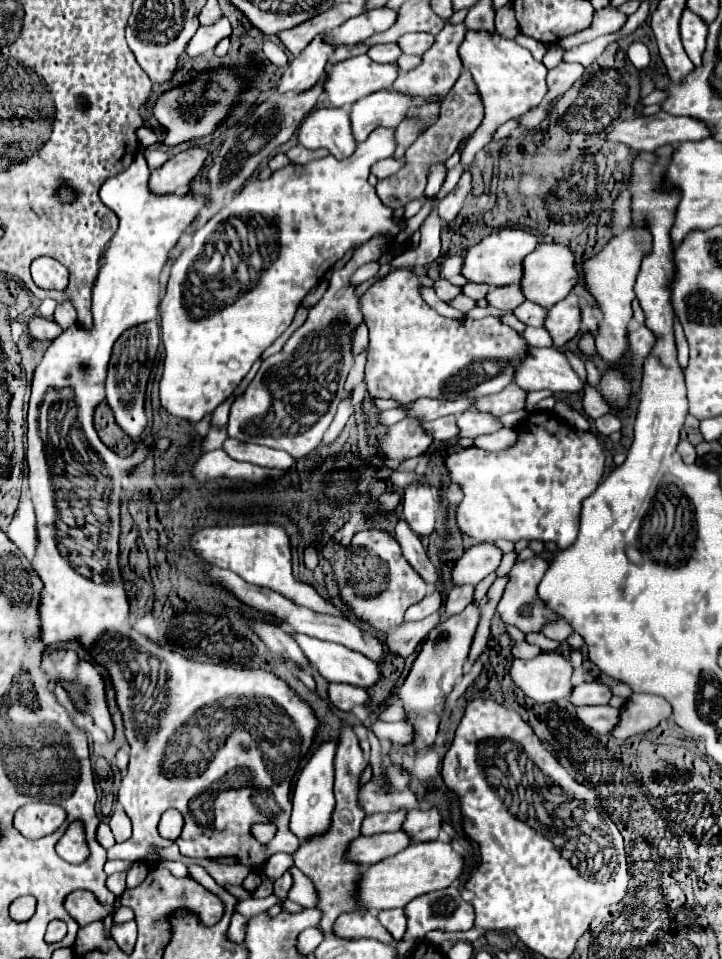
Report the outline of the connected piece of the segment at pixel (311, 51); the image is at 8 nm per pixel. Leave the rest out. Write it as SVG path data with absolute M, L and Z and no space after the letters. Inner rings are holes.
M318 35L284 71L284 75L280 77L278 83L278 91L280 93L288 93L288 91L308 91L312 89L318 79L324 73L324 67L328 63L328 57L332 55L332 47L328 47L322 41L324 35Z

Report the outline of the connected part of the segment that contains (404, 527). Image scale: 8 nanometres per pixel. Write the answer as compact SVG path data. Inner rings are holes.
M400 517L398 523L396 523L396 539L398 539L400 547L402 547L402 553L404 553L406 561L420 573L420 577L426 583L434 585L436 579L438 579L436 567L428 561L428 555L426 555L422 543L420 543L418 535L408 527L408 523L406 523L404 517Z

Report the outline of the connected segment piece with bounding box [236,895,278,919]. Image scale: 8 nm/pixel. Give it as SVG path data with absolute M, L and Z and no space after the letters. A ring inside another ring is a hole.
M270 895L270 897L266 897L266 899L246 899L246 901L240 901L240 903L238 903L236 911L242 913L242 915L248 919L248 917L254 917L256 913L260 913L260 911L270 909L276 901L278 901L278 899L276 899L274 895Z

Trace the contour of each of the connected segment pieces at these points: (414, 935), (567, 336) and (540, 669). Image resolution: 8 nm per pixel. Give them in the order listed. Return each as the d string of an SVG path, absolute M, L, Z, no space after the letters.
M446 887L444 891L432 891L420 895L404 907L408 919L404 939L420 941L420 935L440 929L448 933L468 931L474 926L475 912L470 903L466 903L456 887Z
M570 293L560 303L548 309L544 319L544 327L550 333L554 347L560 349L580 331L580 301L574 293Z
M540 653L534 659L512 659L510 677L536 703L566 699L572 683L572 663L560 653Z

